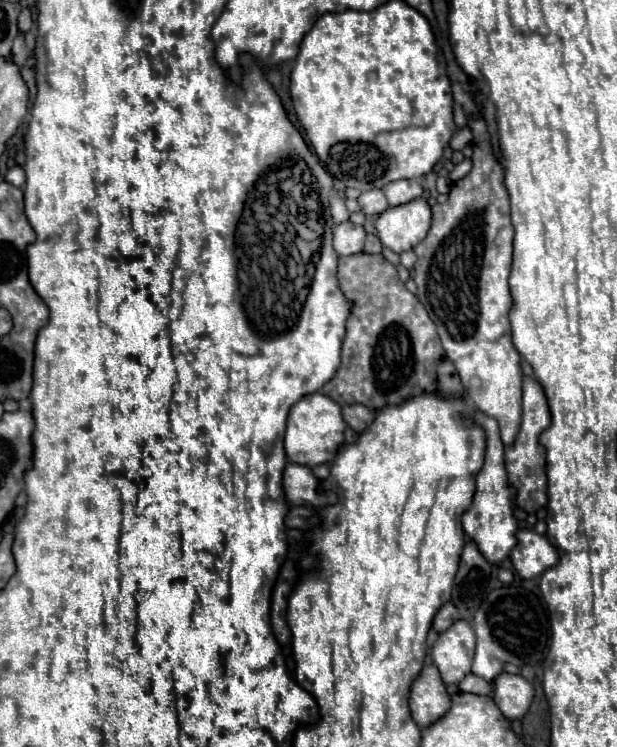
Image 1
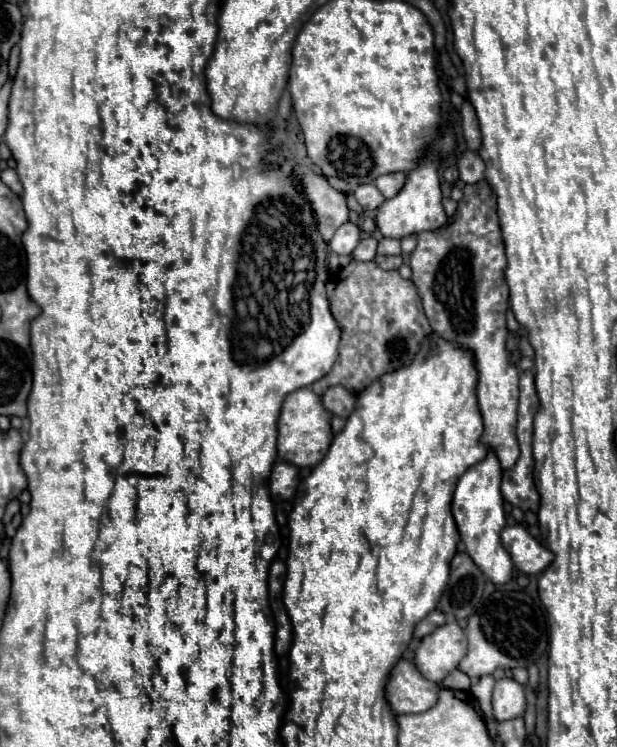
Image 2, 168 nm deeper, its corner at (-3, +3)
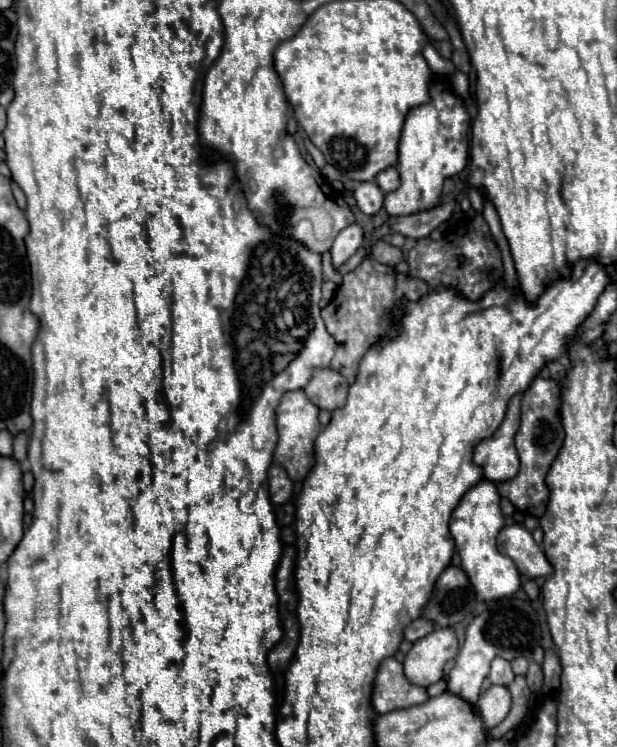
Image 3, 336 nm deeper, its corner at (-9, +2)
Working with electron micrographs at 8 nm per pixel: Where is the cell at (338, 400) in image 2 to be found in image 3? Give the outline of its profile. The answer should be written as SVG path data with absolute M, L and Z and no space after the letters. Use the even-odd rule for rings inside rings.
M323 368L315 370L311 382L305 386L305 394L321 410L337 410L345 406L345 396L349 392L349 382L335 370Z

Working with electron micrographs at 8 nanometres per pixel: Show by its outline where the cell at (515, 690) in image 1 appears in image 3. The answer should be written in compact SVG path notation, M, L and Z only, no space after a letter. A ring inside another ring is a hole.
M491 686L477 700L477 710L479 710L479 716L487 730L491 730L499 722L503 722L505 716L509 714L511 706L513 706L513 700L505 686Z

